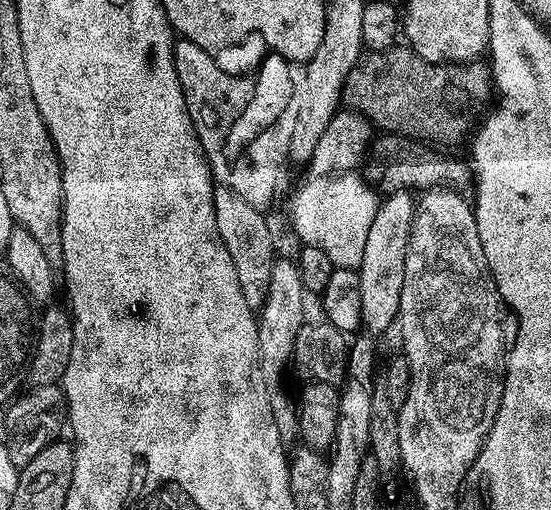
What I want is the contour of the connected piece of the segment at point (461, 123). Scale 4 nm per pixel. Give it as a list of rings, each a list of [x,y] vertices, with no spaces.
[[[399,48],[360,55],[343,80],[342,104],[387,135],[402,135],[423,143],[440,141],[443,145],[455,145],[463,136],[466,138],[492,100],[490,68],[479,59],[466,63],[428,63],[410,48]]]

